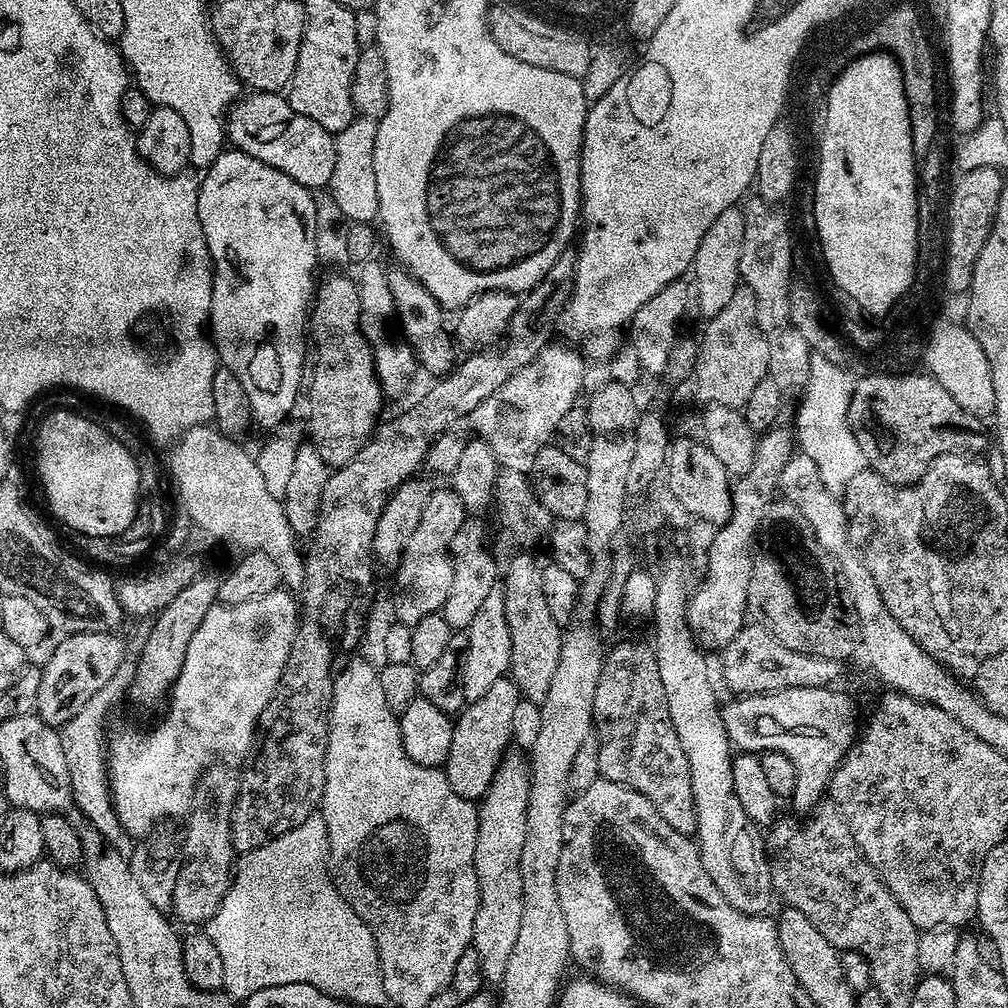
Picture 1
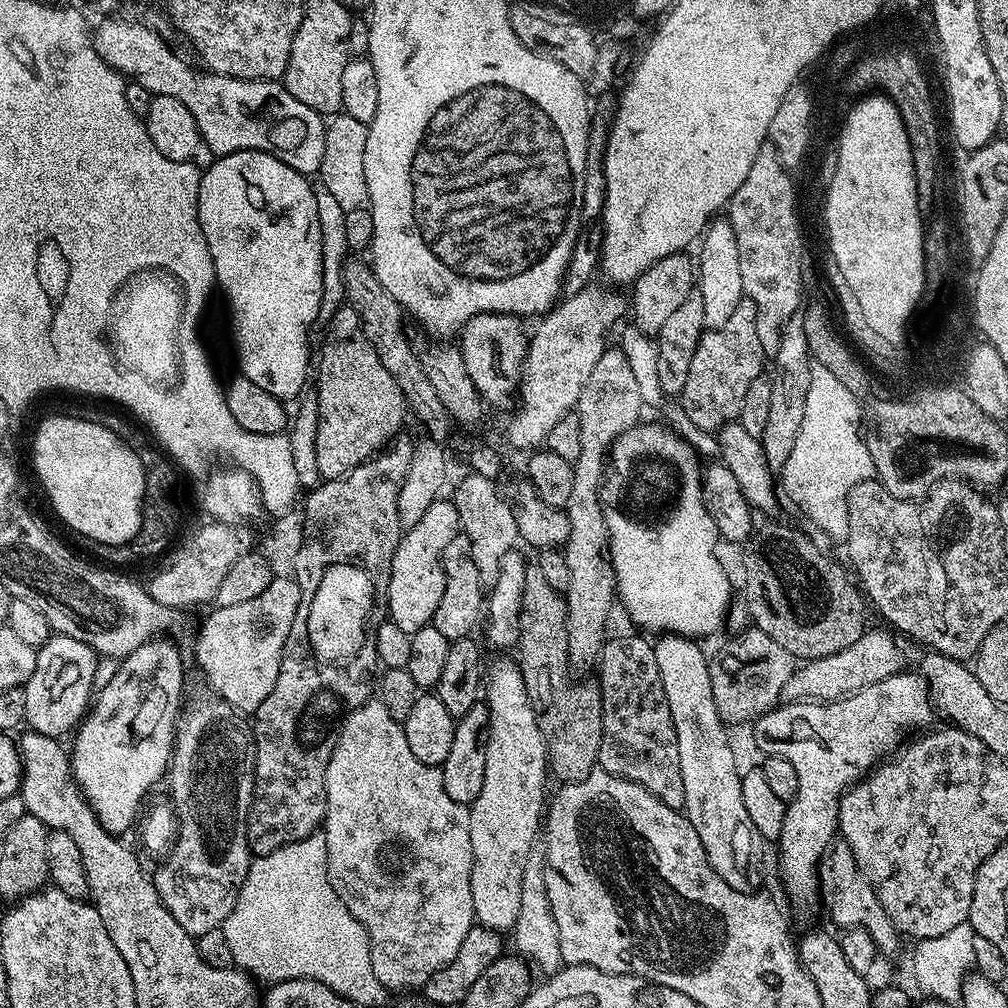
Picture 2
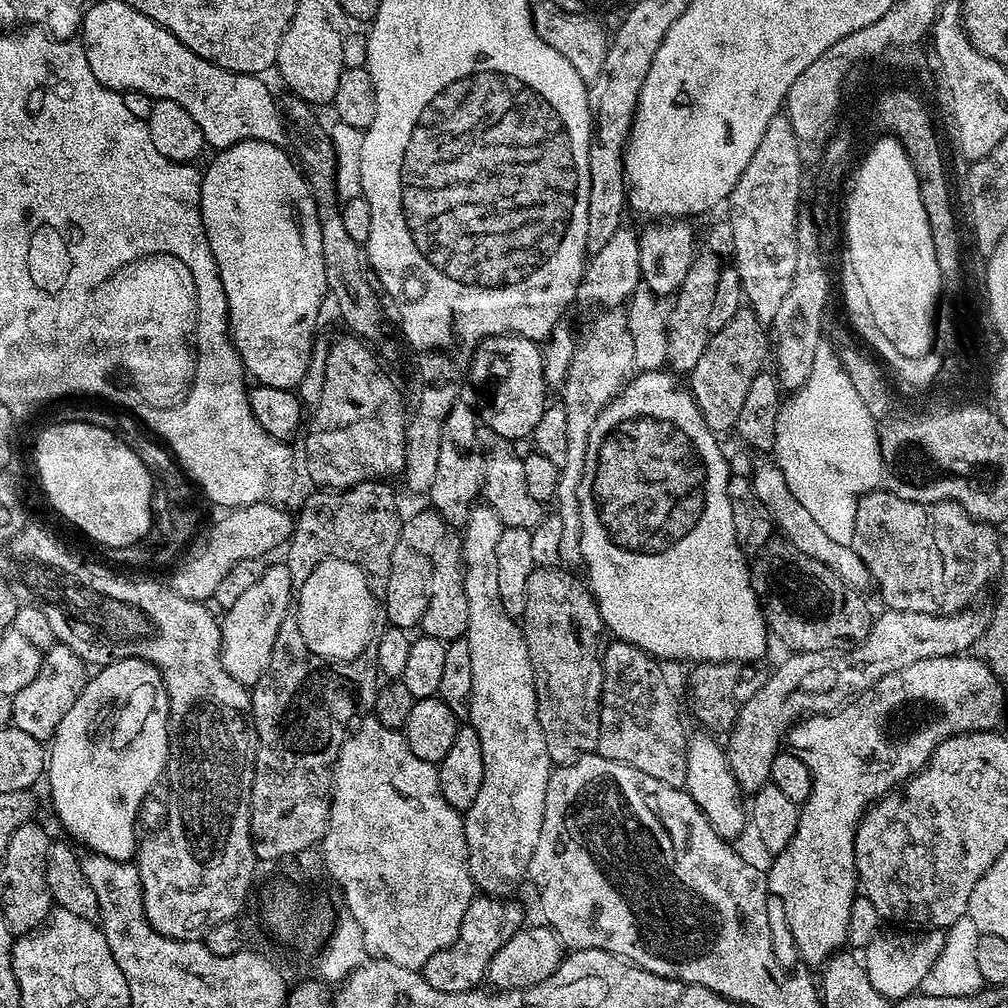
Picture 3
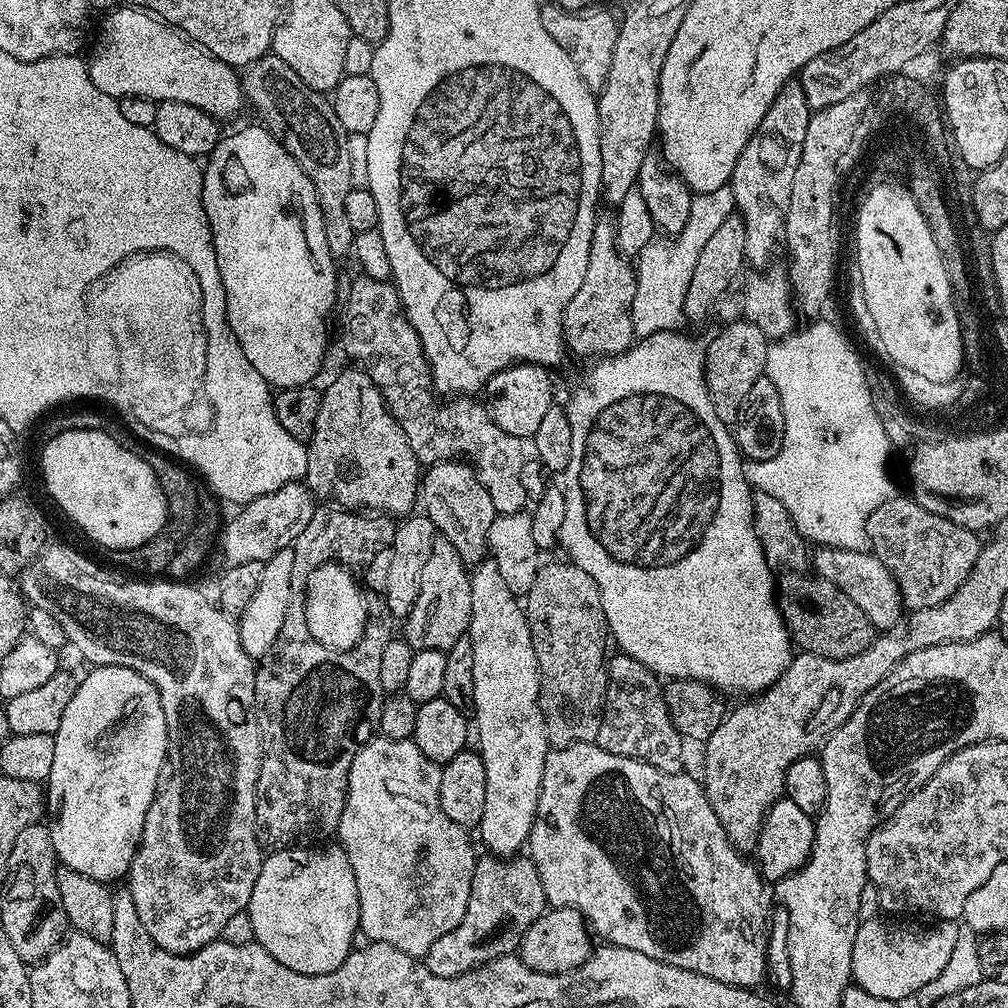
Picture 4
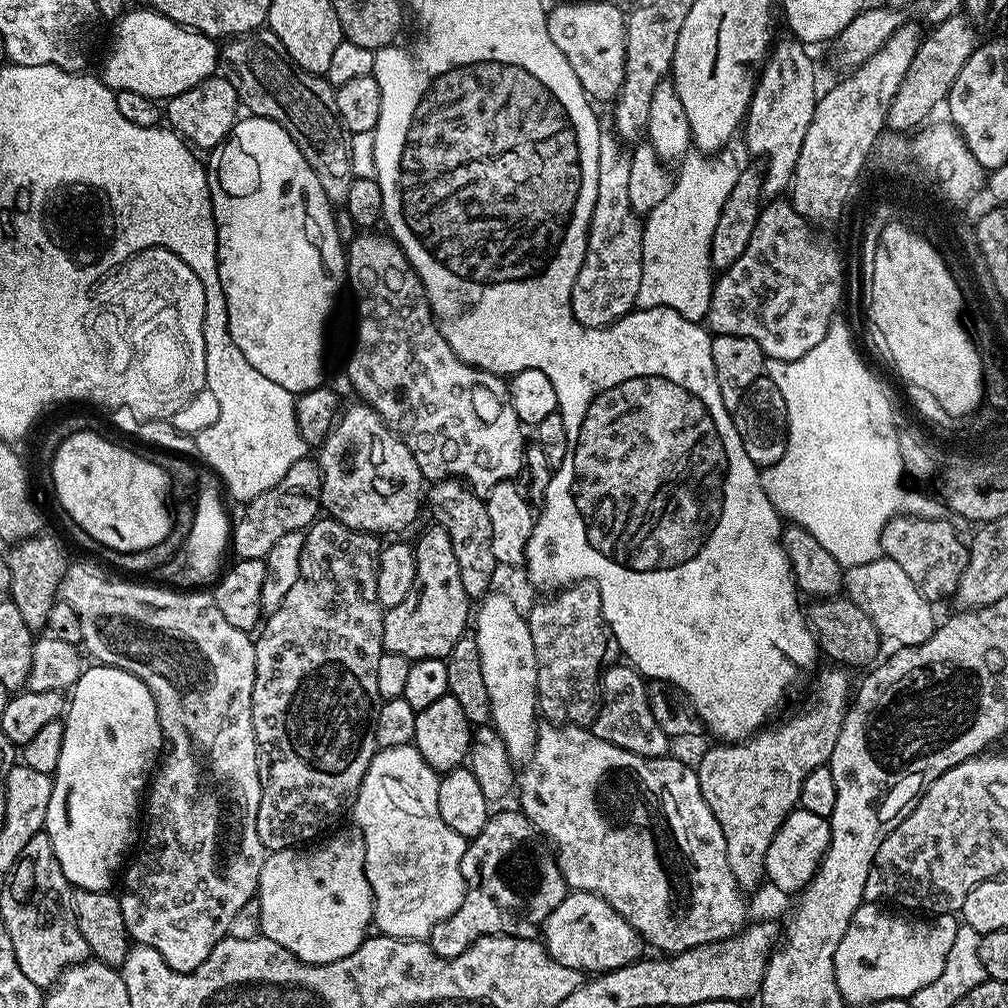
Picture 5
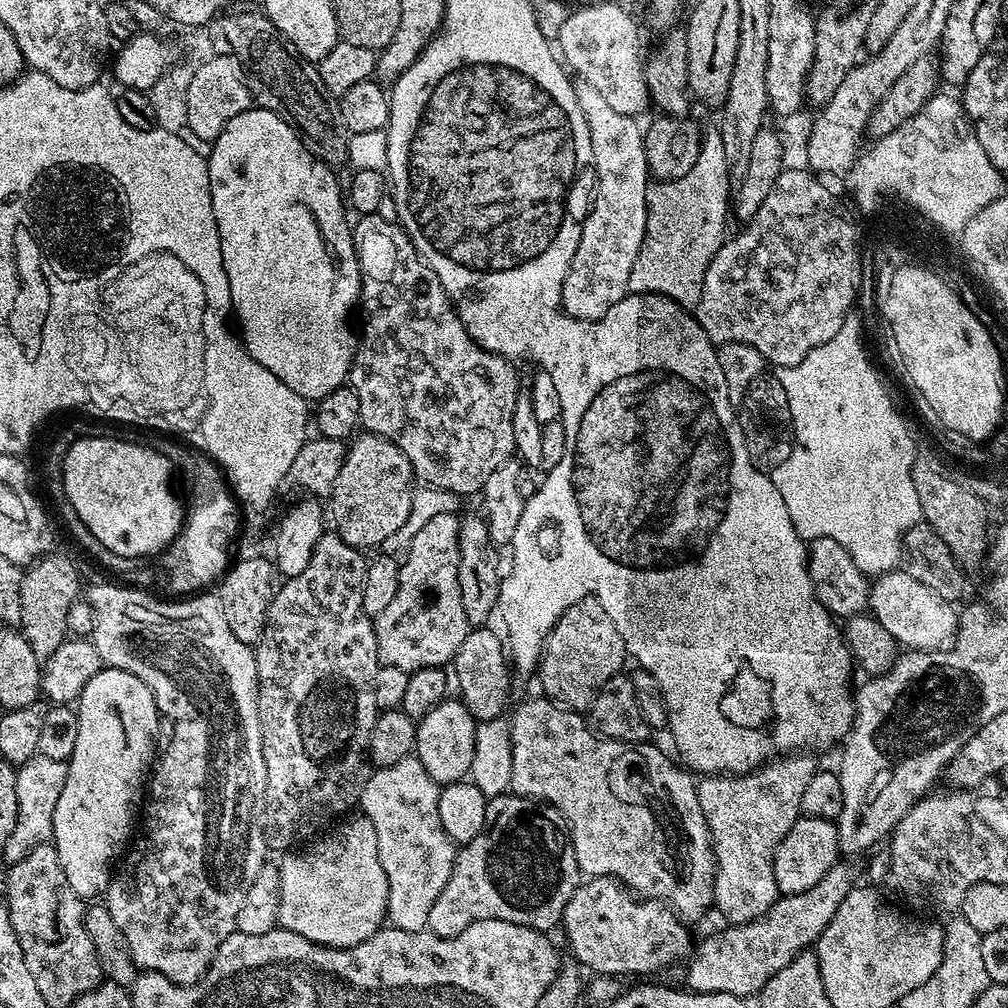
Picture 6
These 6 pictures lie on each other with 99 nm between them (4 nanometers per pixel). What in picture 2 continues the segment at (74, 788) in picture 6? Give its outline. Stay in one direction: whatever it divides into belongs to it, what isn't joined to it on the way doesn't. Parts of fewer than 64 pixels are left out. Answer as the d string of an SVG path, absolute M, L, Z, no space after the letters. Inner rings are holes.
M171 639L148 640L119 661L117 674L108 686L95 693L90 711L75 729L76 741L72 748L70 744L72 778L80 787L84 799L96 812L98 822L113 834L124 834L132 823L132 827L137 823L138 813L145 803L144 795L163 776L165 779L172 763L178 717L182 712L180 699L184 696L184 660L179 650L168 640Z

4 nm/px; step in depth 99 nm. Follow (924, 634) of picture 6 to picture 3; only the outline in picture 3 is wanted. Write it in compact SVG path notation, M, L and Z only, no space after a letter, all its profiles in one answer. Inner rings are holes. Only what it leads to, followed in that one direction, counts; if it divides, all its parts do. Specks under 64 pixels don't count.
M760 458L760 461L753 466L752 472L750 471L750 479L758 502L762 502L762 506L766 506L766 510L772 516L773 525L783 539L798 546L798 550L802 550L802 554L807 554L809 558L822 562L822 566L834 570L834 574L838 574L838 578L842 578L842 582L846 582L846 586L864 590L864 587L872 584L872 575L868 573L862 558L858 558L858 554L852 549L851 544L834 542L834 538L826 538L826 534L822 534L818 522L814 522L814 517L805 510L802 502L798 502L798 498L794 498L794 494L790 494L790 486L786 486L786 480L782 478L780 468L771 459Z

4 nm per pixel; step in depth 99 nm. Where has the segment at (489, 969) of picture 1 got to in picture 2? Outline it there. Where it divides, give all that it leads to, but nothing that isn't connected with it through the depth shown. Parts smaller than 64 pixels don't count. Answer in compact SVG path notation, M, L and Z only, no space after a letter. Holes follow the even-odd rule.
M515 659L493 662L492 669L486 672L482 696L488 706L488 741L482 791L468 809L472 847L470 894L474 894L477 925L511 930L522 898L522 870L530 850L537 847L546 816L544 787L550 781L548 747Z

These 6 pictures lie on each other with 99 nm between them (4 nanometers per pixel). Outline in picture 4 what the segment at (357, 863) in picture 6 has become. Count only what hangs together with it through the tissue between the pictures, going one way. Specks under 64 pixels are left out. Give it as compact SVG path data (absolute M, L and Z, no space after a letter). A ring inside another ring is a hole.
M328 843L323 846L293 846L269 851L269 856L267 853L261 859L258 882L254 882L254 894L250 894L250 902L246 909L250 922L254 925L255 943L261 944L274 958L278 958L278 962L282 962L282 966L290 966L290 970L298 970L298 974L313 976L314 974L330 974L330 970L338 970L338 966L342 966L342 962L346 962L346 958L354 950L352 939L358 936L360 907L358 906L358 884L354 882L354 870L350 866L350 858L346 858L344 849L340 847L339 843Z

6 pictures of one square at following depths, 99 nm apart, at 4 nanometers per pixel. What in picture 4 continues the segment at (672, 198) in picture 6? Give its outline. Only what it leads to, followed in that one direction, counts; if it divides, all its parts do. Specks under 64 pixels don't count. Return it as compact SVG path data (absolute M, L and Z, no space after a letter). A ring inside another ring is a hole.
M725 186L713 192L701 192L693 199L690 206L690 218L686 218L686 226L675 233L674 238L656 238L651 244L645 246L635 261L636 293L632 303L632 331L637 337L653 336L655 332L671 332L679 329L680 323L685 323L684 303L686 290L690 286L690 277L694 275L694 265L706 246L708 239L714 235L714 230L726 222L726 218L736 212L736 199L731 187Z

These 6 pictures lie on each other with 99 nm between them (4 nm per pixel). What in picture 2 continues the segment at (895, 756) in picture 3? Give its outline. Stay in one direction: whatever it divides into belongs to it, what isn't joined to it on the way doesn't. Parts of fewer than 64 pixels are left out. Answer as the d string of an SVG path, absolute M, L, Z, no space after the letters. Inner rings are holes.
M901 670L895 676L882 678L874 686L844 696L840 700L827 702L784 702L756 717L751 725L752 736L764 756L786 758L798 773L798 794L787 801L786 822L782 822L780 847L780 880L788 900L800 912L808 912L821 903L820 877L818 869L824 853L832 847L840 827L840 800L844 793L885 758L891 757L905 743L907 732L924 730L934 717L932 696L928 693L928 682L919 671Z

